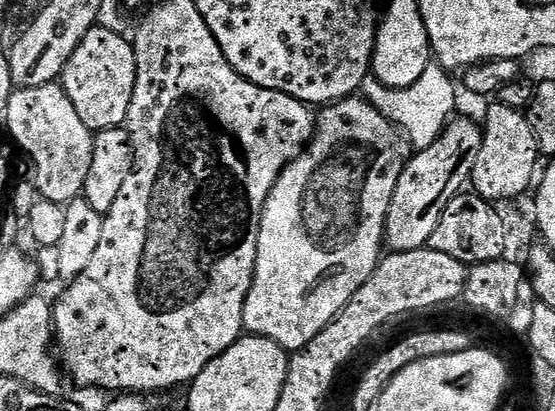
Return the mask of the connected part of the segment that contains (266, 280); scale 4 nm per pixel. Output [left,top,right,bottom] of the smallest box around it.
[243,95,407,351]

